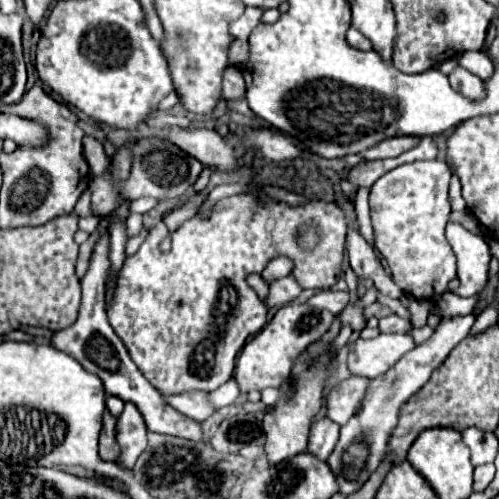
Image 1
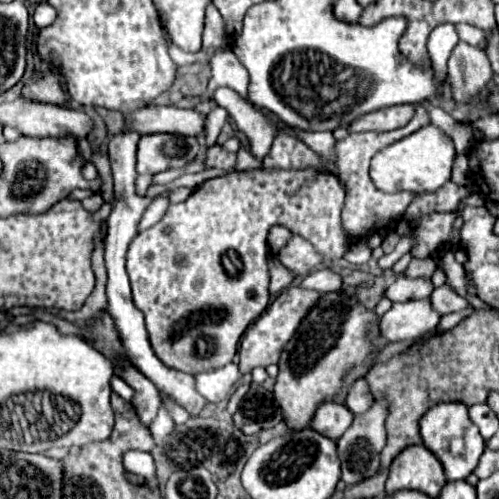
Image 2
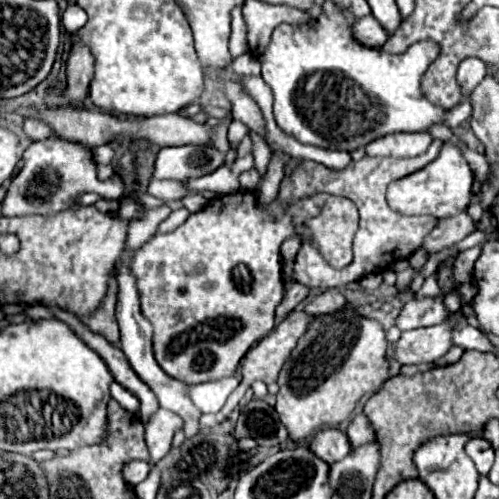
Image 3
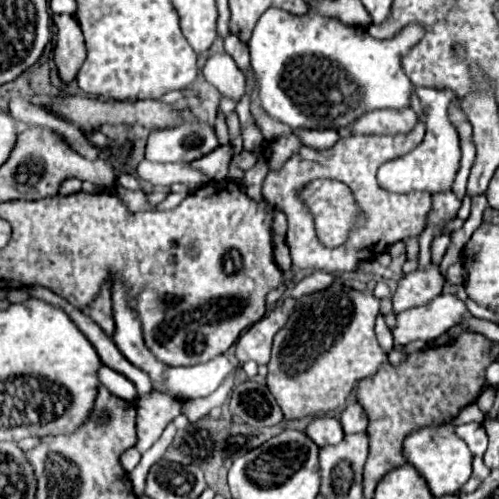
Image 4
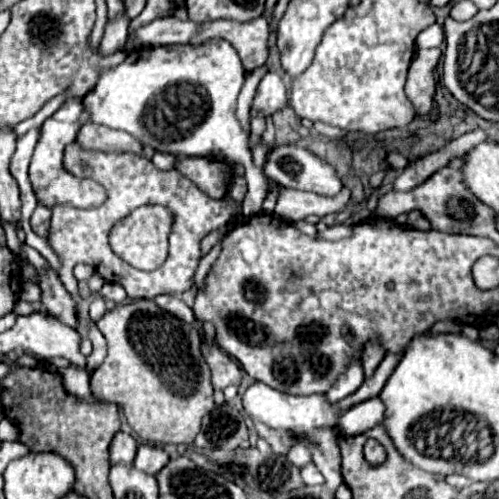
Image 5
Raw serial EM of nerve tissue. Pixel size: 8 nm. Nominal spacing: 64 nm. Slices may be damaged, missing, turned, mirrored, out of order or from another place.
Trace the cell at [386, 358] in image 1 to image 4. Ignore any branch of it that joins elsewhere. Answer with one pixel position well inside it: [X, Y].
[424, 323]

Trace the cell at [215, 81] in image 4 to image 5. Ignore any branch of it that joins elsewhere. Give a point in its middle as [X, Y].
[271, 96]

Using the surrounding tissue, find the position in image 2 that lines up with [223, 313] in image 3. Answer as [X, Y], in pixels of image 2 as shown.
[215, 298]

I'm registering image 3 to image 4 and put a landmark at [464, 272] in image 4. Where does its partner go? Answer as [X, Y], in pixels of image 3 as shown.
[473, 292]

